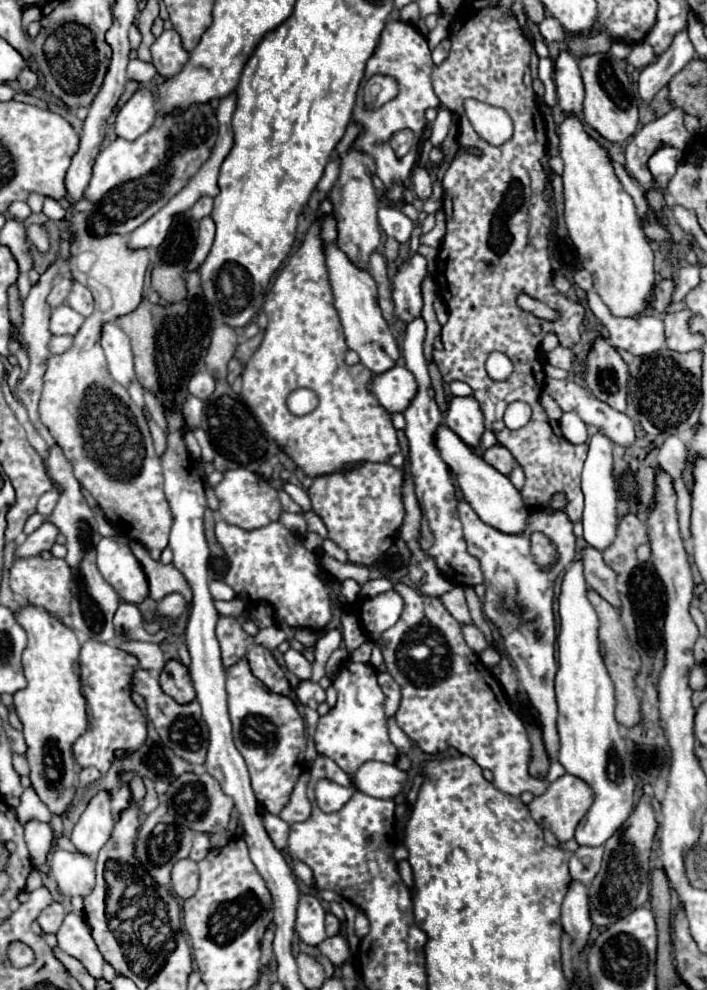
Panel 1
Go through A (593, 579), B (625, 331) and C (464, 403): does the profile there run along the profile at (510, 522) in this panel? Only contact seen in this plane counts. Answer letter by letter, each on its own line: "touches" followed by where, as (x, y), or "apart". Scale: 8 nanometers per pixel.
A: apart
B: apart
C: touches (457, 434)

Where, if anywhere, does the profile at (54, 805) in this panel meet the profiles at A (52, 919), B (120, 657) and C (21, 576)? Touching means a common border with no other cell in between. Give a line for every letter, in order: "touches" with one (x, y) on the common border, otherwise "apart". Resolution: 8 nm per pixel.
A: apart
B: touches (79, 673)
C: touches (46, 609)

